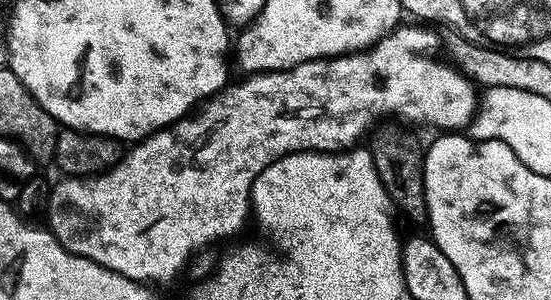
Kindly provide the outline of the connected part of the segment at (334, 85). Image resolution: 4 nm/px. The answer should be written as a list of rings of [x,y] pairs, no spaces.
[[[396,27],[387,37],[381,37],[375,45],[367,51],[359,53],[345,53],[339,57],[329,57],[319,61],[307,61],[301,65],[295,65],[292,69],[272,69],[268,73],[256,73],[253,77],[248,77],[245,81],[233,80],[231,83],[219,89],[212,97],[203,102],[195,111],[188,114],[180,121],[172,125],[159,129],[157,133],[152,133],[144,138],[143,141],[135,142],[120,158],[120,162],[102,173],[93,173],[87,177],[65,176],[64,181],[55,182],[51,186],[51,193],[48,196],[46,216],[48,215],[47,228],[74,255],[90,259],[110,271],[114,271],[123,277],[129,277],[131,281],[141,283],[153,283],[152,281],[168,281],[188,260],[192,257],[195,249],[200,249],[203,245],[208,245],[211,241],[220,241],[223,237],[232,237],[244,225],[244,220],[250,217],[250,202],[252,200],[252,184],[266,167],[270,167],[278,159],[282,159],[288,153],[333,153],[343,151],[355,146],[356,141],[364,132],[369,132],[368,124],[372,121],[372,116],[380,117],[383,113],[397,113],[405,122],[425,121],[428,125],[437,125],[440,131],[460,131],[465,127],[471,126],[472,118],[476,115],[478,108],[478,89],[473,82],[469,81],[459,69],[451,64],[443,65],[440,61],[435,61],[432,57],[423,57],[422,54],[427,49],[432,49],[436,45],[436,37],[432,33],[427,33],[424,29],[404,29]]]

